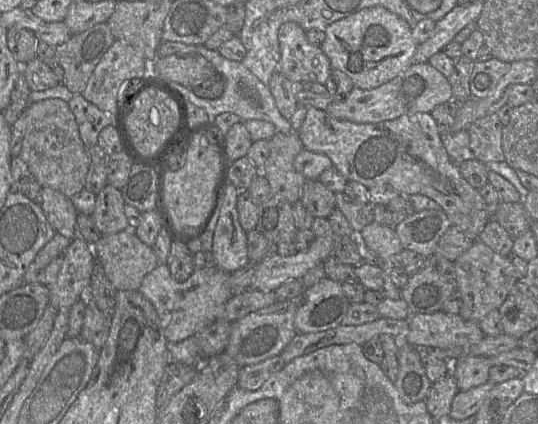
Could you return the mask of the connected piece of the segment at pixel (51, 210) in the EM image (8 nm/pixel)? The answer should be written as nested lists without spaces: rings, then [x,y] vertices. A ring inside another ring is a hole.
[[[42,187],[41,195],[42,210],[55,232],[71,239],[78,235],[76,224],[78,211],[71,198],[50,187]]]

